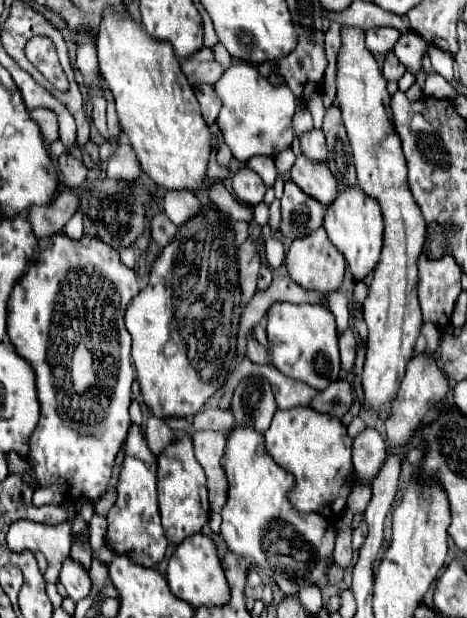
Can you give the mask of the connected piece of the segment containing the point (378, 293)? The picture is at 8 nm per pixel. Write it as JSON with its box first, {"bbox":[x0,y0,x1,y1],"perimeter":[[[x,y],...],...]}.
{"bbox":[337,26,427,412],"perimeter":[[[343,26],[341,34],[343,46],[337,58],[337,102],[353,148],[359,188],[379,202],[385,222],[381,260],[373,272],[369,294],[363,304],[365,322],[369,326],[369,350],[361,384],[367,406],[373,412],[379,412],[385,404],[395,400],[423,324],[417,298],[417,258],[425,242],[427,224],[407,186],[407,166],[401,152],[401,140],[385,106],[391,100],[385,88],[387,82],[381,76],[373,54],[365,48],[363,30]]]}

